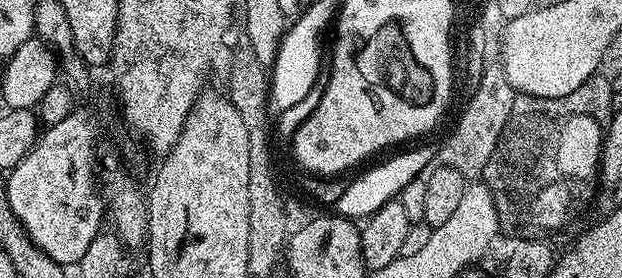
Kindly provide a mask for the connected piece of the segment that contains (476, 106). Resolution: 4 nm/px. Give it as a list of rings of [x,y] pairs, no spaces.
[[[489,63],[485,78],[476,84],[473,91],[474,96],[467,101],[466,108],[463,109],[462,116],[458,119],[458,124],[451,129],[446,144],[442,149],[440,147],[441,162],[467,177],[481,176],[482,170],[488,165],[488,157],[492,157],[492,149],[496,149],[500,141],[516,94],[502,65],[494,63]]]

